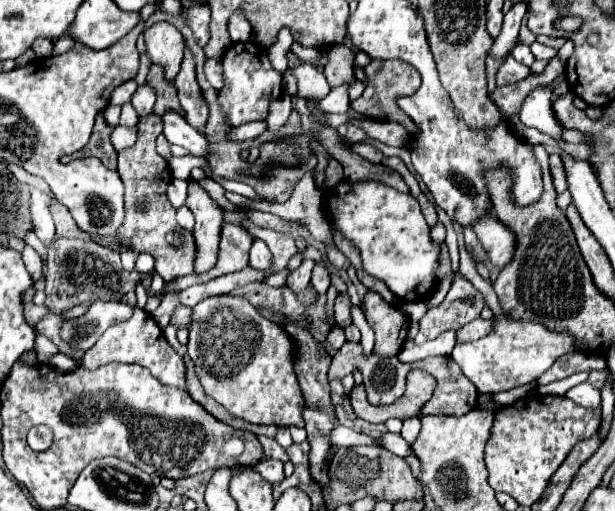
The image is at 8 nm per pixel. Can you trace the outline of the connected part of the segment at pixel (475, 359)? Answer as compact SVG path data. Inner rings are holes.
M454 222L454 228L458 235L458 245L460 252L460 265L458 272L464 280L468 280L472 286L476 286L484 296L486 296L486 304L488 308L494 312L492 318L492 330L488 336L476 340L476 342L468 342L468 344L458 344L452 350L452 358L456 360L456 364L460 366L462 374L476 386L476 390L480 394L486 392L504 392L504 390L512 390L516 386L524 386L534 382L540 374L544 374L560 356L564 354L574 354L578 352L576 340L570 332L554 332L544 328L544 324L536 324L536 322L526 322L526 320L512 320L508 318L496 298L494 288L490 286L488 280L484 280L474 266L474 260L466 254L466 246L463 237L464 228Z

